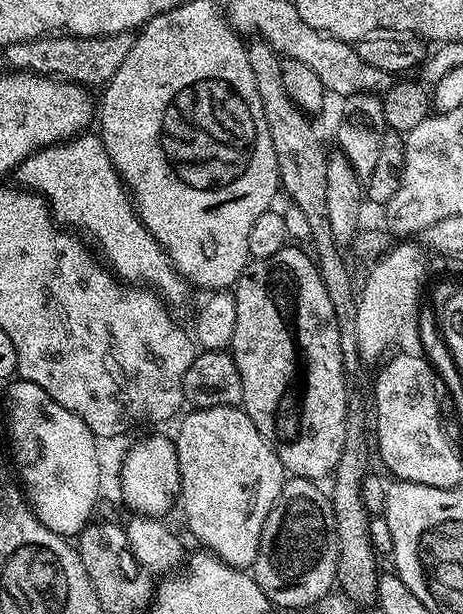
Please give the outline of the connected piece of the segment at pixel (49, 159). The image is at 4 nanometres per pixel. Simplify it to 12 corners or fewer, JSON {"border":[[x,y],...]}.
{"border":[[97,133],[35,150],[17,181],[98,241],[128,284],[185,304]]}

